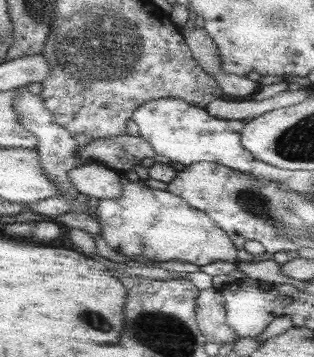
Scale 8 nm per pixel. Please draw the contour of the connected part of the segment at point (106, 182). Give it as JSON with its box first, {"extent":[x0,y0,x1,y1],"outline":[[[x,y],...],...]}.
{"extent":[67,162,121,202],"outline":[[[92,162],[67,171],[67,180],[77,193],[89,197],[91,202],[94,202],[97,199],[119,198],[121,175],[113,169]]]}

